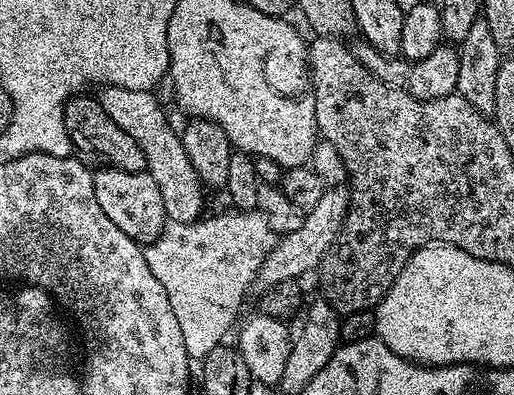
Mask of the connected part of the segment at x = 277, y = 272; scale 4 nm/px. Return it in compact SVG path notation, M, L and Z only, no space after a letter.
M331 186L324 190L317 206L313 206L313 210L304 215L299 229L293 230L293 234L285 234L276 239L273 250L269 250L269 254L263 259L258 279L270 286L282 280L295 280L306 272L314 273L322 264L323 255L338 241L339 228L350 204L351 193L346 187Z

